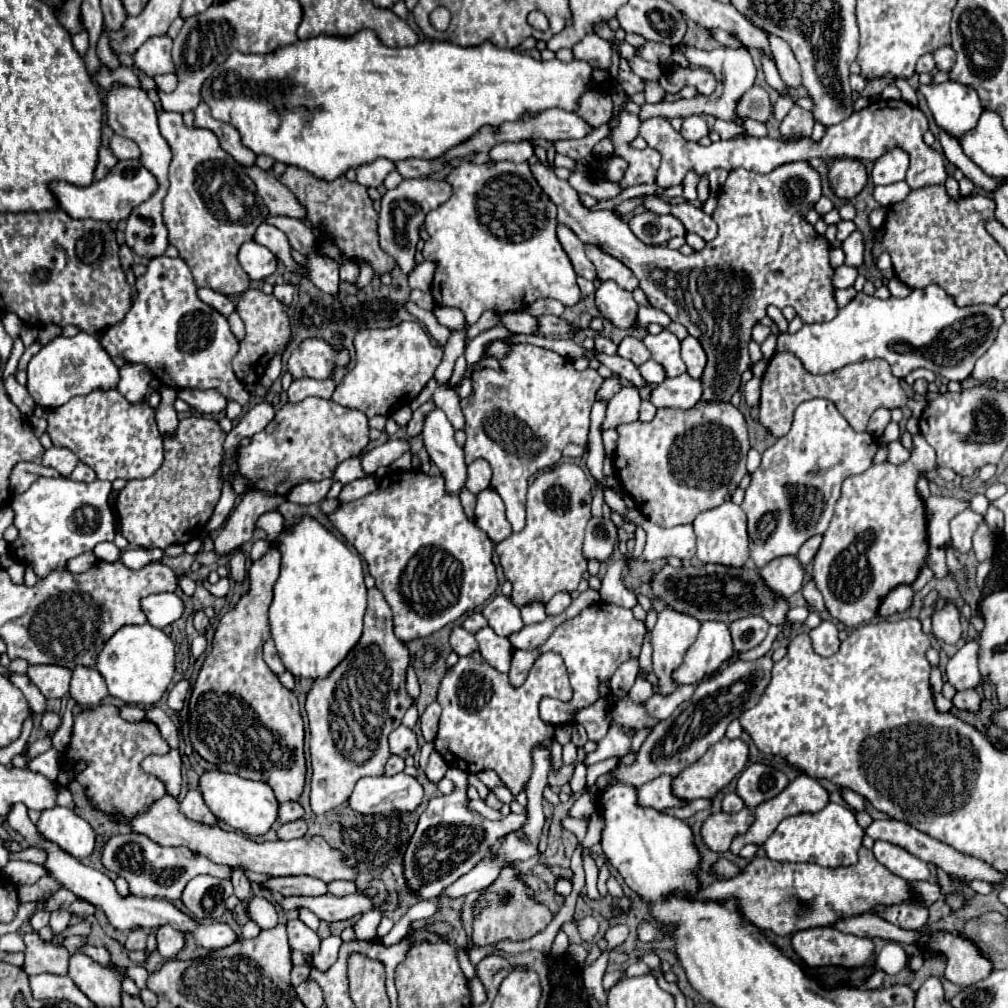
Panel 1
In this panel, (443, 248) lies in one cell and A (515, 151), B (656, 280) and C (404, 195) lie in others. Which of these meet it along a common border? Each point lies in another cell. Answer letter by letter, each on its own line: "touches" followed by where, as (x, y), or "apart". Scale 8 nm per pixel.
A: touches (509, 160)
B: touches (544, 193)
C: touches (440, 204)

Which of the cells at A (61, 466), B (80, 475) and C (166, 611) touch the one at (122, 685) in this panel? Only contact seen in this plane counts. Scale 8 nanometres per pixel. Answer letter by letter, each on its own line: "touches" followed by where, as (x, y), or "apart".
A: apart
B: apart
C: touches (154, 626)

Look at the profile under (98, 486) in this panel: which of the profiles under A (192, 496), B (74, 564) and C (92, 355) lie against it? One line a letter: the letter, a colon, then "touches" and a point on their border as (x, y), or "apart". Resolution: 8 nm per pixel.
A: touches (115, 516)
B: touches (77, 556)
C: apart

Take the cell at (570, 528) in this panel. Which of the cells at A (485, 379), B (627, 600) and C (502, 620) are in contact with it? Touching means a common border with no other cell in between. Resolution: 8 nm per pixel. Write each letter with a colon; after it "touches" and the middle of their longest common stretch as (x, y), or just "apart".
A: touches (526, 493)
B: apart
C: touches (514, 604)

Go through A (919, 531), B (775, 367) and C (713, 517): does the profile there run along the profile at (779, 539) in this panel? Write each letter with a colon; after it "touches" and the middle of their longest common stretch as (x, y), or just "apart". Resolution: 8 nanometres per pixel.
A: touches (840, 494)
B: touches (835, 408)
C: touches (747, 531)

